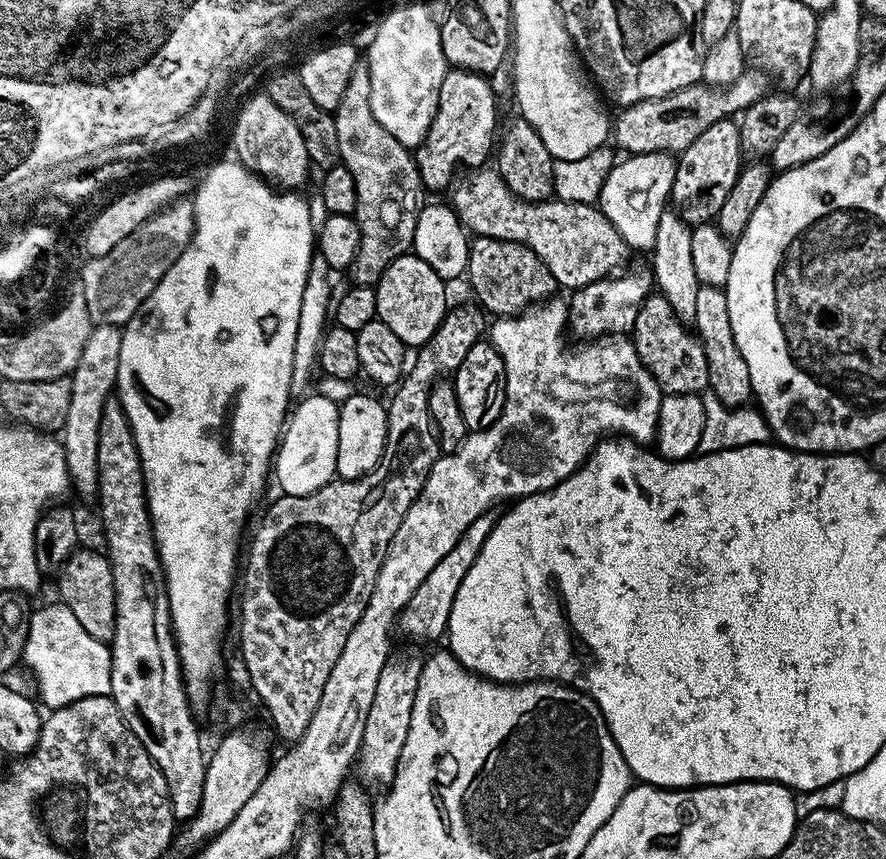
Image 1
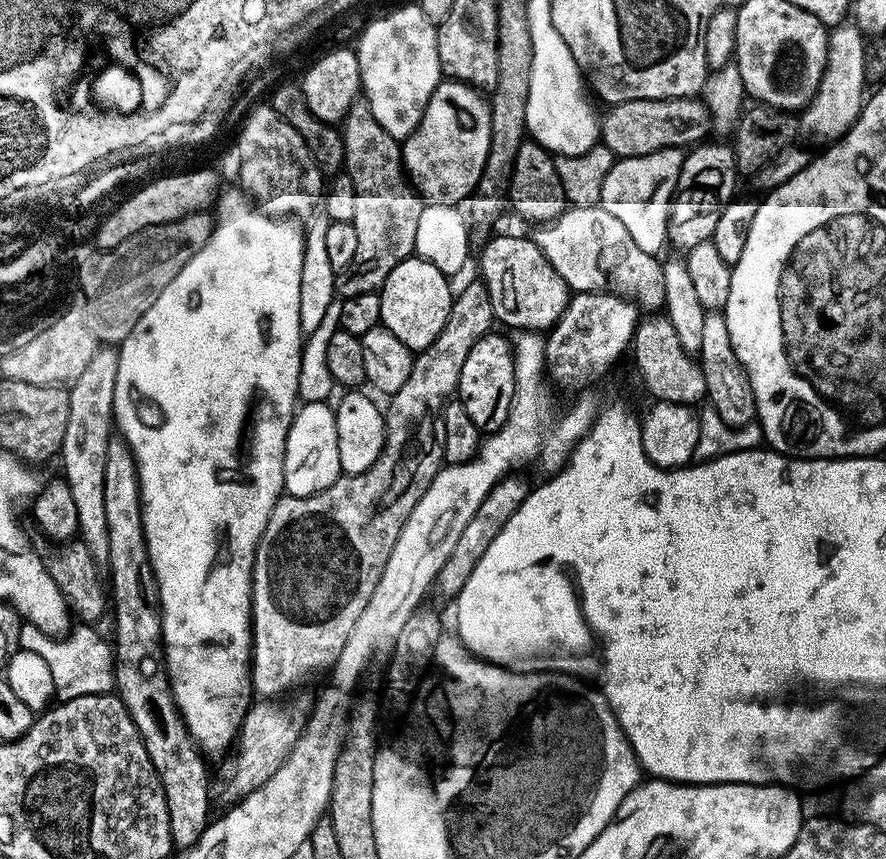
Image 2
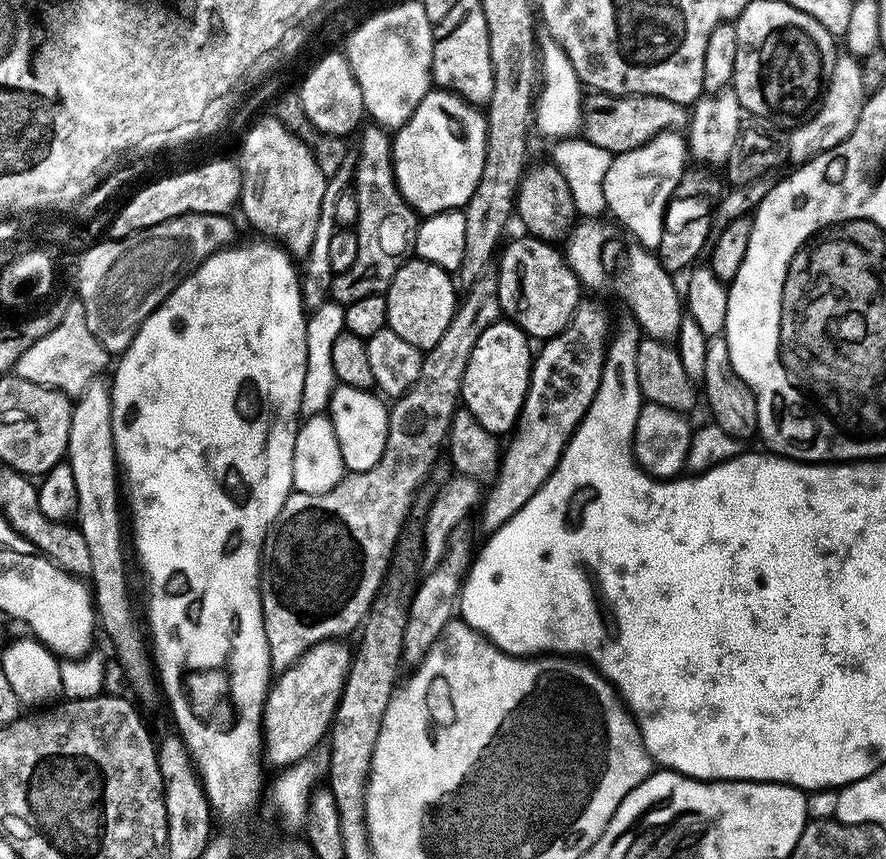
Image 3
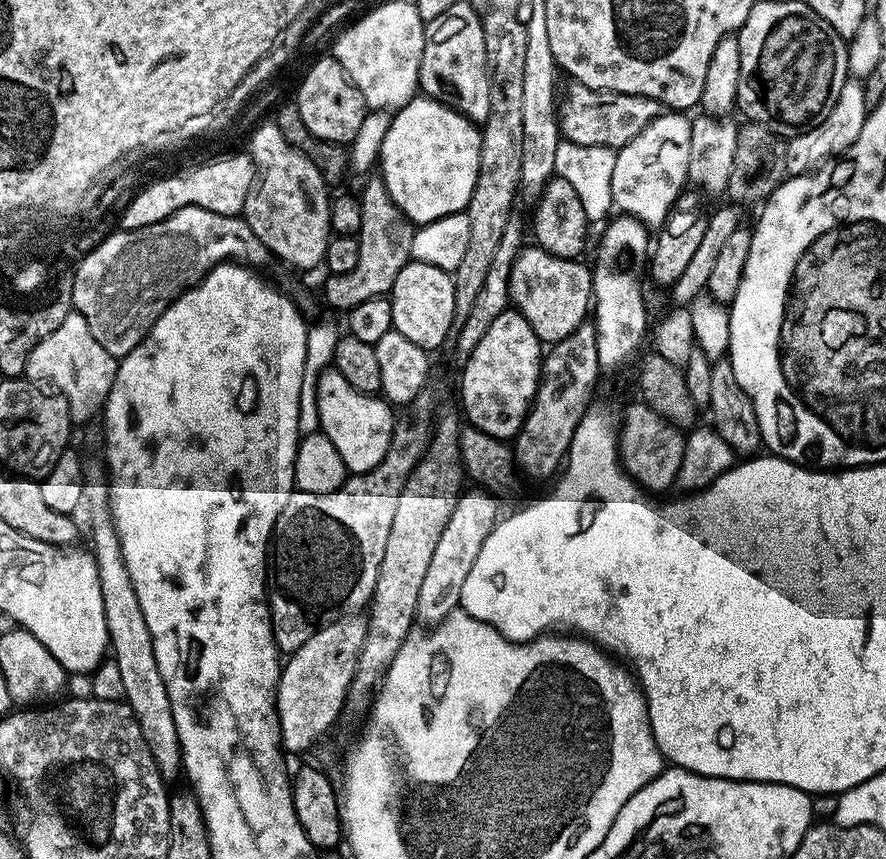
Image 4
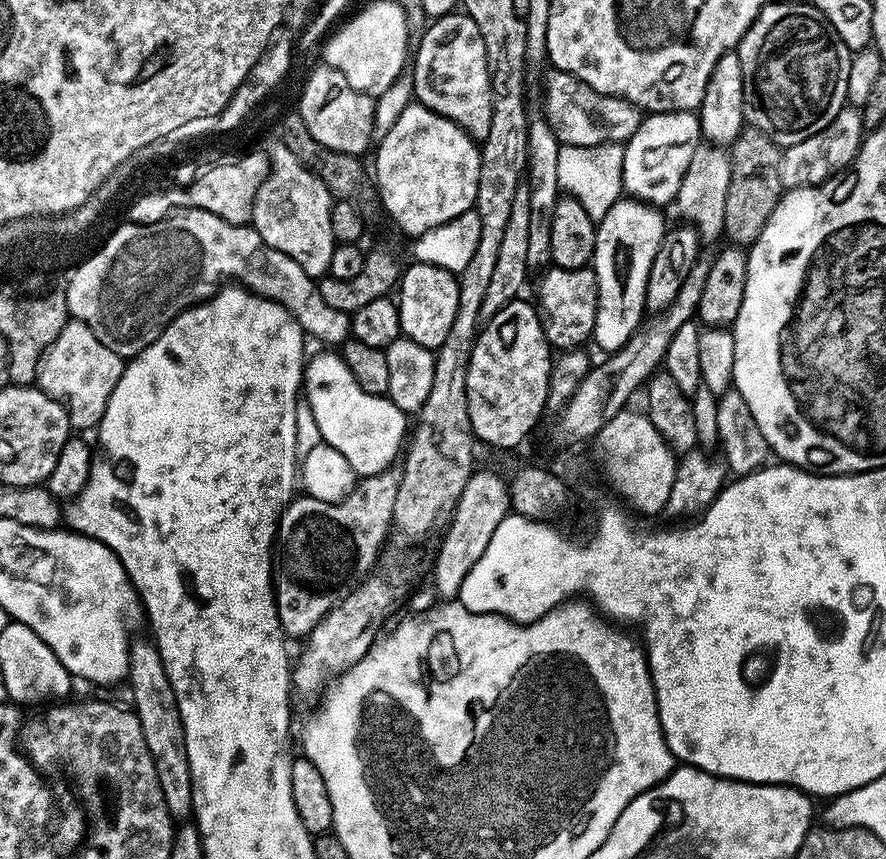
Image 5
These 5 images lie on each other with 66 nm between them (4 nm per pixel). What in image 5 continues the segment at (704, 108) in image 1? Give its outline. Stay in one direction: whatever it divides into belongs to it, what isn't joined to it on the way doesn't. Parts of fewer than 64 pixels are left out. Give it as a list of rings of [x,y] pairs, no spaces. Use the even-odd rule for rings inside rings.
[[[552,70],[549,73],[542,113],[561,146],[624,144],[638,130],[642,119],[641,109],[622,98],[598,94],[598,90],[586,86],[586,82],[569,72]]]

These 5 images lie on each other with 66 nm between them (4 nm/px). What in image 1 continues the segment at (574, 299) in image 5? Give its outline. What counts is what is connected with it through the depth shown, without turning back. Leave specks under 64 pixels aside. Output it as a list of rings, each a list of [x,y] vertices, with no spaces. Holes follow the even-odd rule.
[[[476,236],[468,246],[466,280],[472,283],[472,292],[485,313],[493,317],[519,316],[529,308],[555,297],[558,285],[554,274],[526,245],[513,240],[499,240],[489,236]]]

